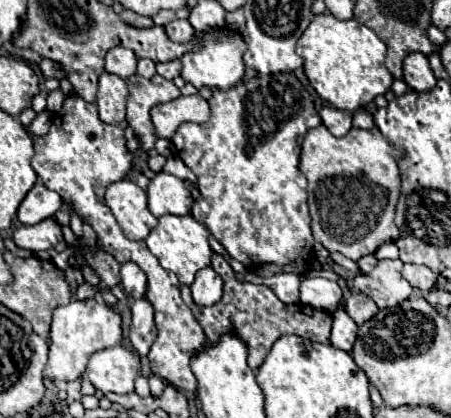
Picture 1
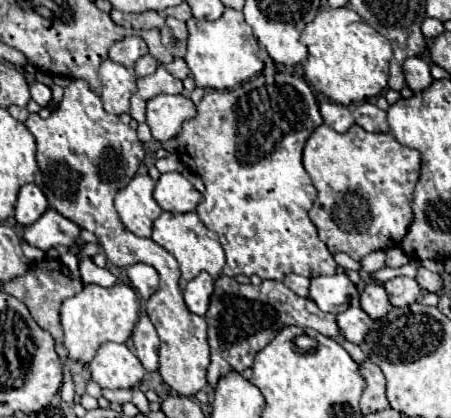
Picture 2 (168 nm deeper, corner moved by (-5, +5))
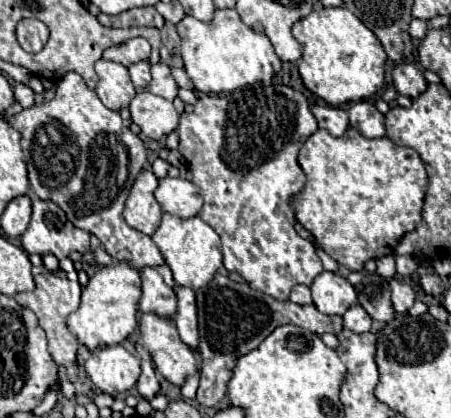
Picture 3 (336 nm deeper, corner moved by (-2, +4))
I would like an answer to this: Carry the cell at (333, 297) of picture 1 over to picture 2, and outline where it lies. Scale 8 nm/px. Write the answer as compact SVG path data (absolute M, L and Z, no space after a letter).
M342 274L334 276L316 276L310 280L310 298L330 314L340 314L350 306L354 286L350 278Z

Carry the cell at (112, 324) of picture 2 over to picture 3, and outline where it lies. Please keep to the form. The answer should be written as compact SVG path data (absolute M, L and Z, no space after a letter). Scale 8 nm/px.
M119 261L109 267L99 267L81 293L81 307L67 319L69 329L89 349L123 343L137 327L137 303L141 297L139 271L129 263Z

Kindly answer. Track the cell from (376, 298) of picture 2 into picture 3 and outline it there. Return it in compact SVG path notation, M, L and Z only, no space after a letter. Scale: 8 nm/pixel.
M367 273L363 281L355 287L359 303L363 309L377 321L391 321L395 309L391 305L391 287L389 281L377 273Z

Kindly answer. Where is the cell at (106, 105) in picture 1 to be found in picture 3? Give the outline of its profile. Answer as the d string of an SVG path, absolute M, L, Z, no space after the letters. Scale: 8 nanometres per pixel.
M99 59L95 63L95 71L99 75L99 83L95 91L103 101L103 105L113 111L129 107L131 99L135 97L135 87L129 79L127 67L113 61Z

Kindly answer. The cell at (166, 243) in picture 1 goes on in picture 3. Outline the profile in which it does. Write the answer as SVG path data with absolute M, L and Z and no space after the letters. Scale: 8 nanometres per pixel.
M163 213L159 229L153 233L153 241L157 243L165 263L171 267L175 283L181 287L199 289L207 285L215 277L215 271L221 267L221 239L201 217L181 219Z

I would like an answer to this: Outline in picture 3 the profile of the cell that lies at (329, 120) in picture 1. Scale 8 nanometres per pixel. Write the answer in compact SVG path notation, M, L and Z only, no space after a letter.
M313 105L311 111L313 111L319 127L327 129L333 137L341 137L347 131L347 127L349 127L347 111L343 111L339 107L329 107L329 105L319 107L319 105Z

